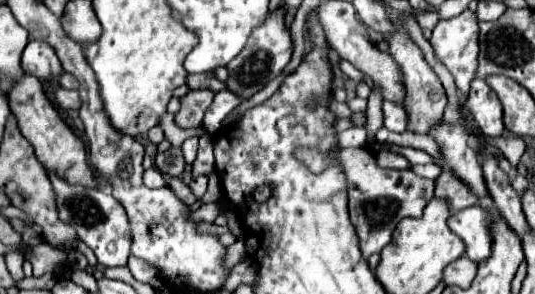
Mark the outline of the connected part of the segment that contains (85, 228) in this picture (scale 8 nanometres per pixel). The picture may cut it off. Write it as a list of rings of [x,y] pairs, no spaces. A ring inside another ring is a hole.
[[[49,171],[49,179],[57,193],[59,217],[75,227],[79,239],[93,249],[99,263],[107,267],[127,265],[127,257],[131,253],[129,251],[131,249],[131,225],[127,223],[127,213],[123,205],[119,205],[119,201],[115,201],[115,197],[111,197],[111,193],[107,191],[69,185],[61,177],[57,177],[53,171]]]

